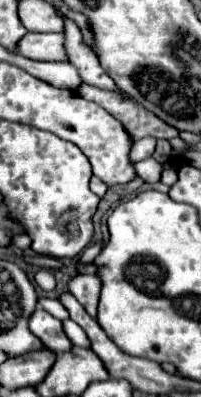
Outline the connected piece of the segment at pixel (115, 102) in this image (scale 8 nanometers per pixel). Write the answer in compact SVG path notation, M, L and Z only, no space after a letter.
M89 84L79 86L79 96L85 100L91 100L105 108L111 116L115 116L119 122L125 124L125 130L133 136L133 140L153 136L153 138L175 138L179 136L179 130L173 126L167 126L161 118L153 116L149 110L143 110L137 106L133 98L123 98L121 94L107 92Z

